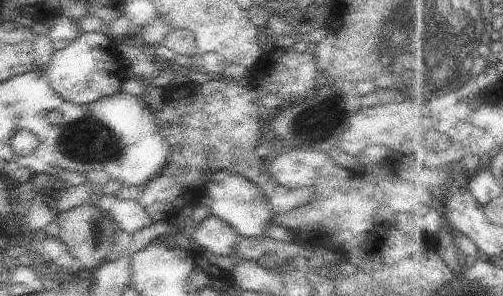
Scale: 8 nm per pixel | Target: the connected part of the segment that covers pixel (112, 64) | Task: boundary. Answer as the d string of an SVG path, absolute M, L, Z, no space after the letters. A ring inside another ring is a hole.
M90 31L81 34L66 48L56 50L46 71L51 88L64 100L77 105L91 105L122 90L123 64L111 37Z

